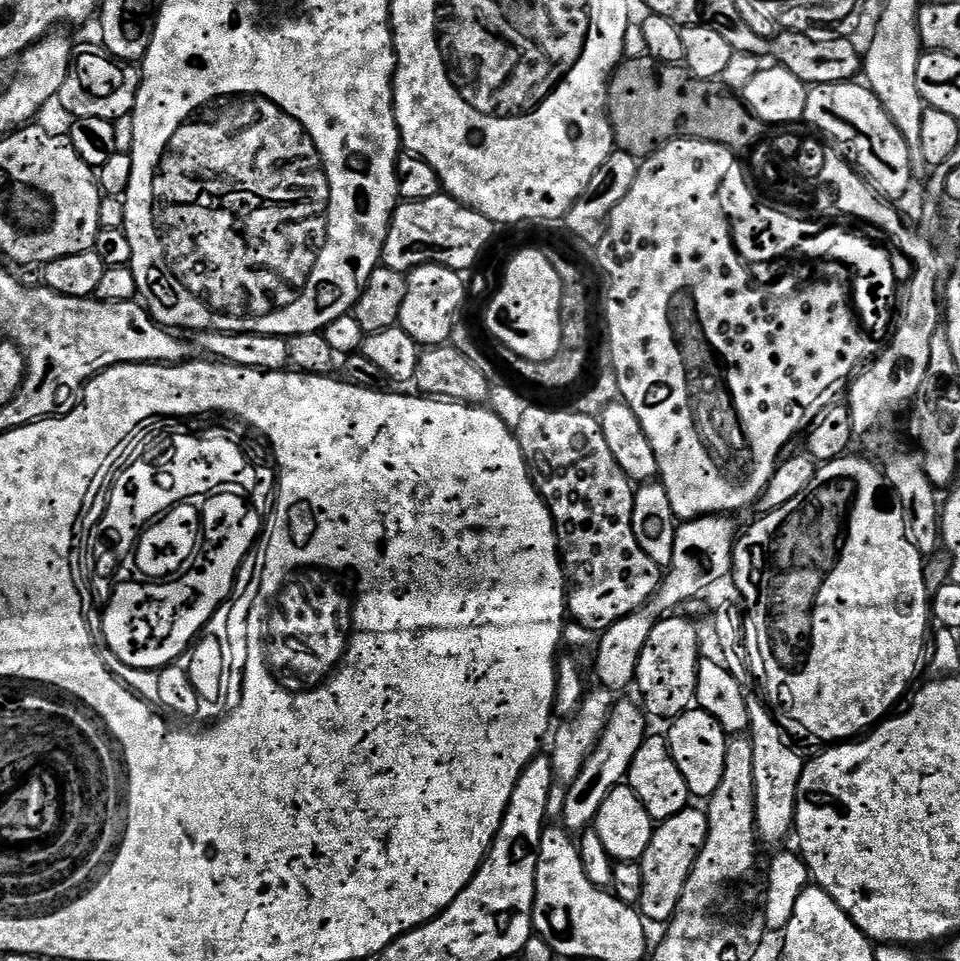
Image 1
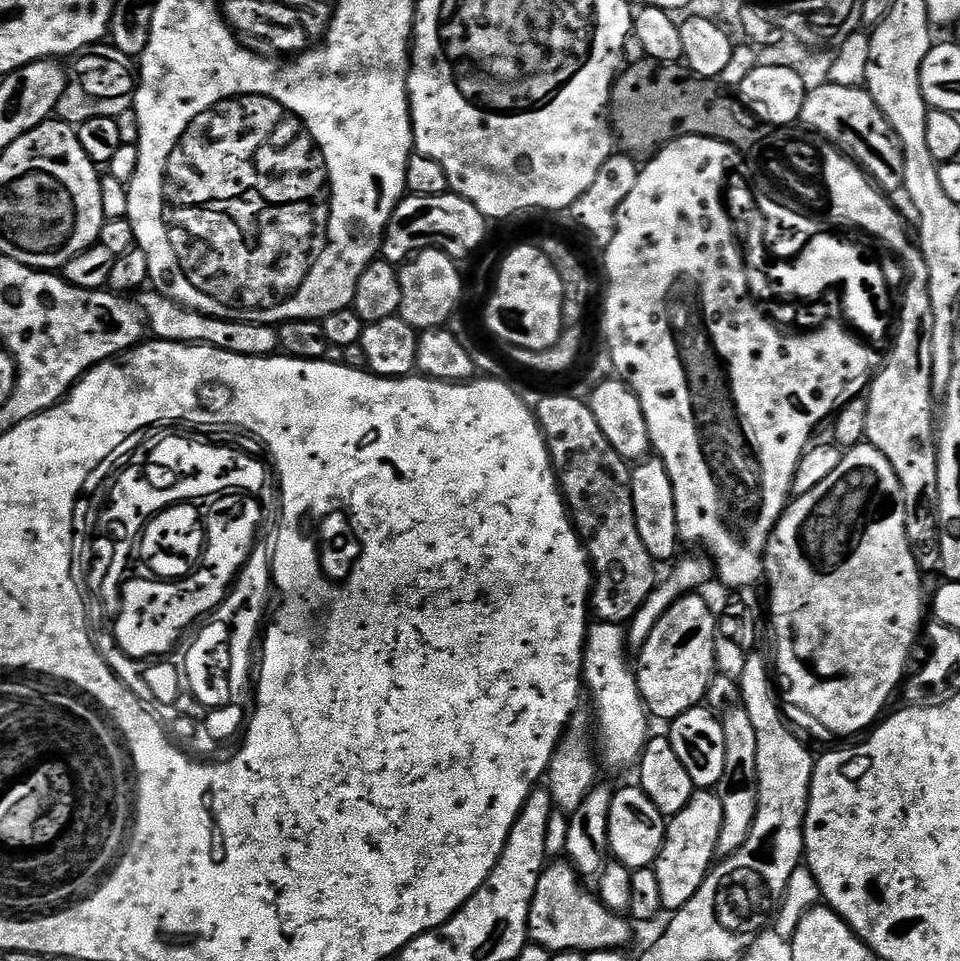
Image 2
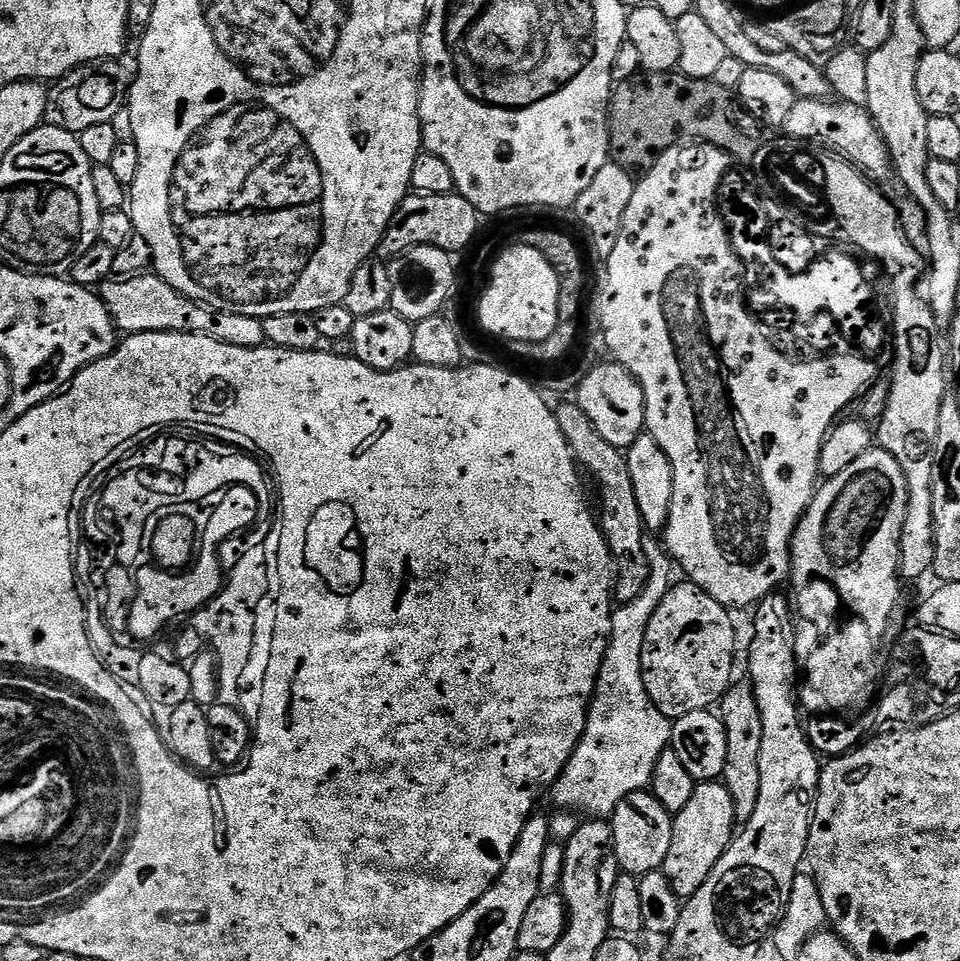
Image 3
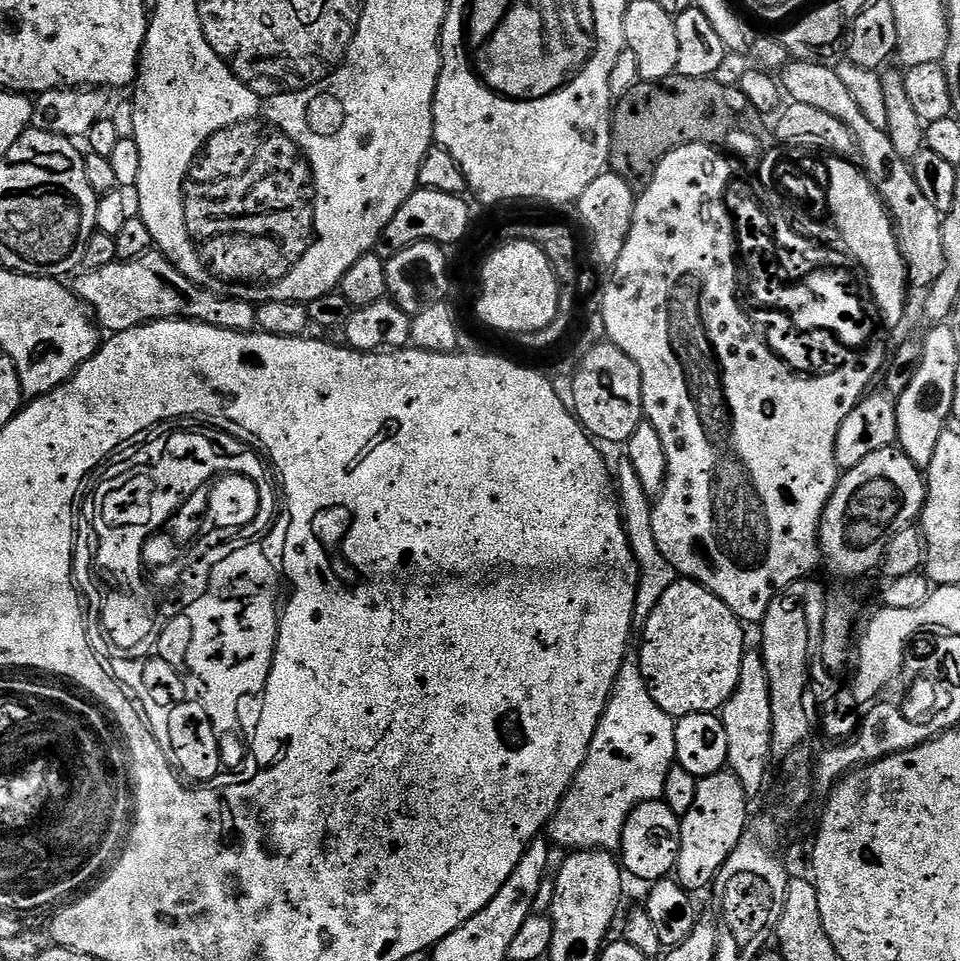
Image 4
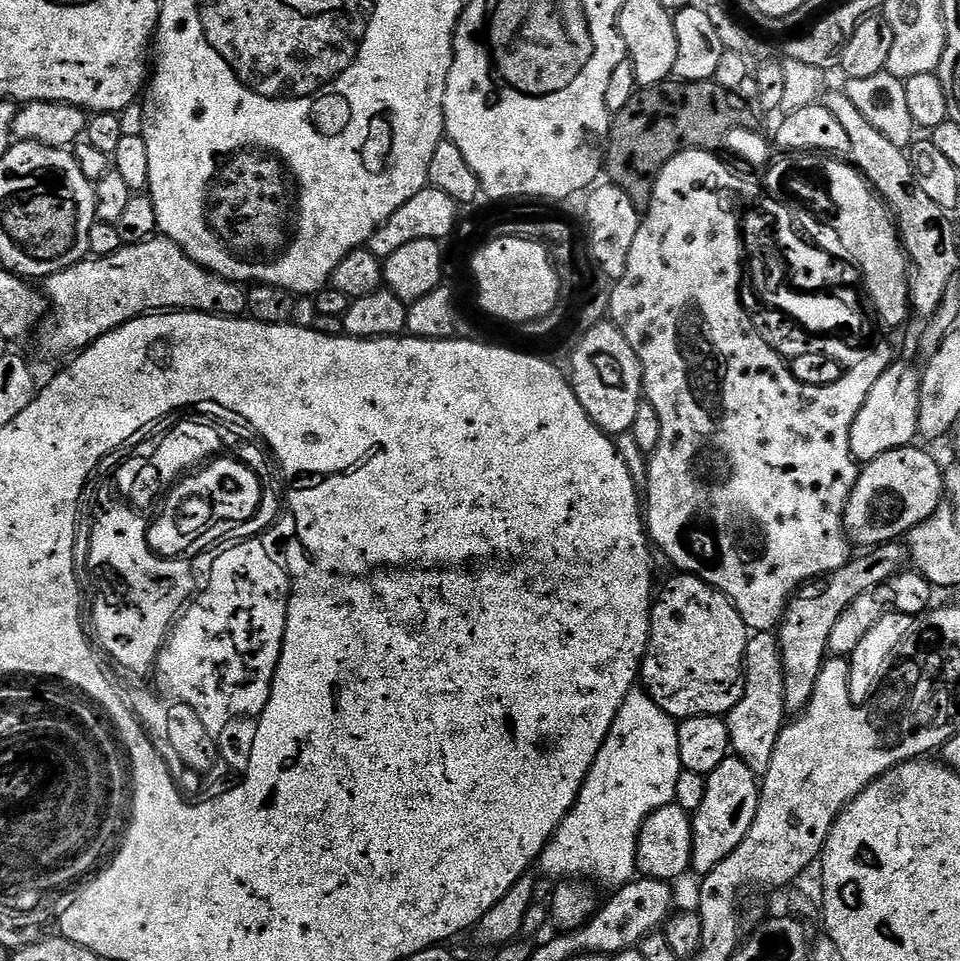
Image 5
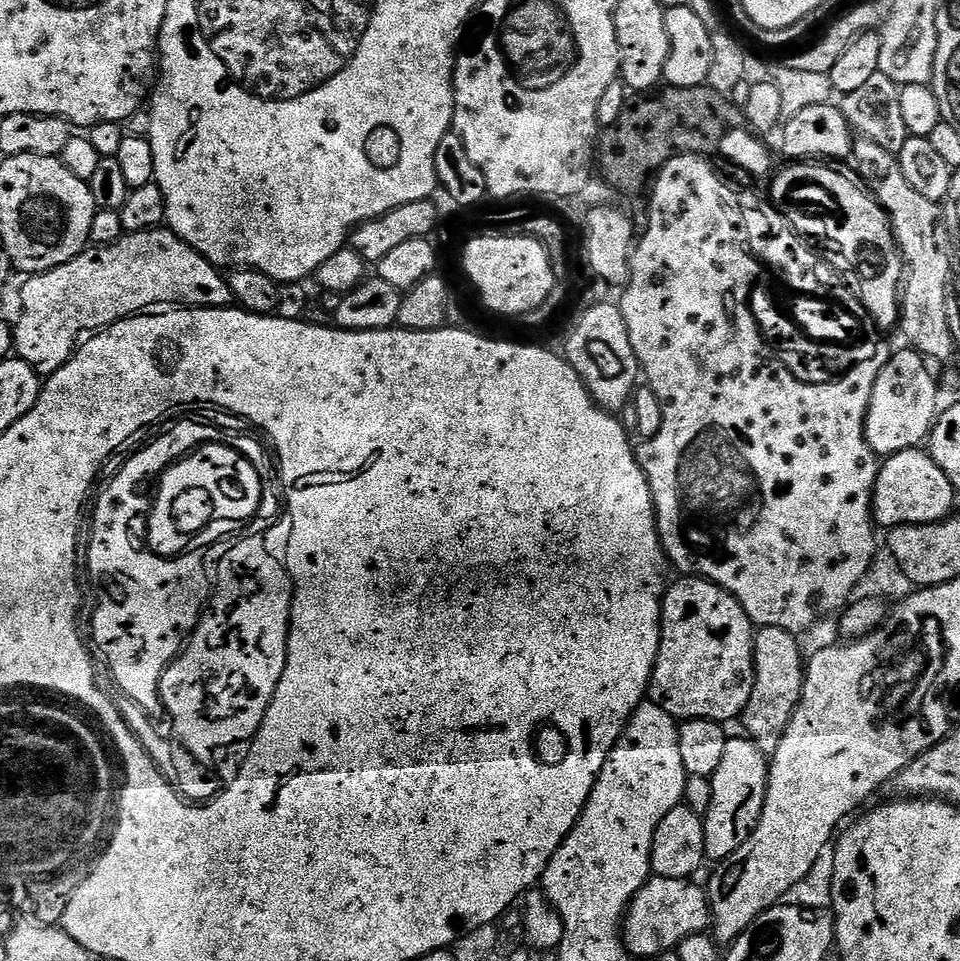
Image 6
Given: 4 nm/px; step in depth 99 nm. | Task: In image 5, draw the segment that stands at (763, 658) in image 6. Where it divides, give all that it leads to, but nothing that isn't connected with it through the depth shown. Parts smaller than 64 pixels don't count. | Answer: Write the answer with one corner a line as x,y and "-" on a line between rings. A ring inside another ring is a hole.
752,632
744,655
744,689
742,698
726,714
728,742
750,770
763,774
770,766
774,746
786,723
784,710
784,667
779,639
772,632

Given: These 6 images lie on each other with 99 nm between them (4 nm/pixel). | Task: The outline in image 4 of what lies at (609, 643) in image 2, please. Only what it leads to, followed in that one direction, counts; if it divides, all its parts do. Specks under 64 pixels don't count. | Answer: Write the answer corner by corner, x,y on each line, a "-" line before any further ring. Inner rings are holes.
626,454
621,455
620,461
614,464
614,483
620,511
624,517
624,529
632,552
636,556
636,565
640,568
640,580
636,583
634,614
635,623
643,626
650,618
650,614
654,614
654,606
662,602
662,594
666,594
666,590
670,590
670,586
678,578
678,573
674,570
674,566
670,566
670,562
666,562
666,554
658,550
658,538
654,538
654,518
652,517
653,497
646,494
646,486
642,486
642,481
638,478
638,473
-
629,658
624,661
622,670
618,670
618,678
612,687
608,705
598,722
598,730
594,730
586,762
582,762
574,782
566,790
558,810
548,822
546,832
551,843
567,850
619,849
626,820
642,802
663,797
666,778
675,763
676,720
666,714
666,710
662,710
662,706
658,706
654,698
650,698
646,678
642,678
639,659

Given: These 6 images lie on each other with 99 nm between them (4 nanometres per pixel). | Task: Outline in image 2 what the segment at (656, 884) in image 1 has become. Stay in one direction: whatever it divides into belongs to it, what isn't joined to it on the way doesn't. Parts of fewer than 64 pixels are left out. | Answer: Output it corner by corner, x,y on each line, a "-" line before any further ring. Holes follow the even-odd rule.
712,790
693,791
690,802
686,802
680,813
667,821
664,845
654,865
665,913
678,911
690,902
690,898
694,898
694,894
698,894
717,859
718,834
722,834
722,802
719,795

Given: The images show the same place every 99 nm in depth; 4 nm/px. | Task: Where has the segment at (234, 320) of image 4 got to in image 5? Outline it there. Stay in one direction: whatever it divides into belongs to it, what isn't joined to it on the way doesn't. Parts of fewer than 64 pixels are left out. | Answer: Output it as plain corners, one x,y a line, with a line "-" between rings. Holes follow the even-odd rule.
159,234
141,244
125,244
118,254
82,259
74,266
47,277
43,284
42,292
48,309
39,329
40,348
48,356
63,358
83,352
98,338
139,316
178,311
243,317
248,311
248,288
245,285
207,272
195,264
173,240

